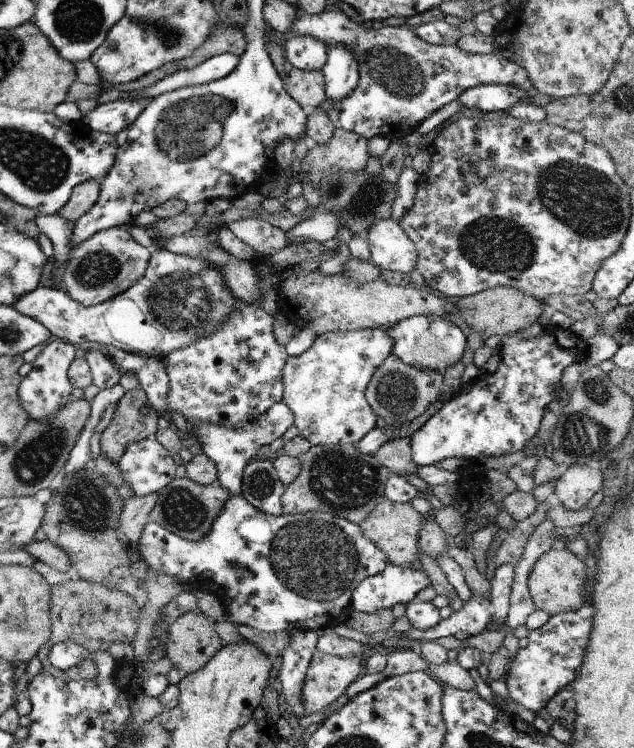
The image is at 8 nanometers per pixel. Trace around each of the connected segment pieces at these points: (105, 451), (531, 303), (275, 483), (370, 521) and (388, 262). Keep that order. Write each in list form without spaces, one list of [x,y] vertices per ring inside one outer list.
[[[142,388],[125,391],[108,427],[100,434],[101,454],[119,462],[130,443],[156,434],[158,413],[146,402]]]
[[[494,287],[485,291],[462,297],[453,301],[457,306],[462,320],[473,332],[482,334],[483,337],[504,336],[527,329],[536,323],[541,313],[544,302],[537,298],[526,296],[521,290],[514,287]]]
[[[254,458],[244,467],[241,495],[258,510],[269,515],[282,515],[284,489],[285,484],[279,479],[273,461]]]
[[[386,499],[368,514],[360,526],[363,535],[378,545],[385,552],[388,562],[393,565],[409,565],[418,558],[418,531],[424,522],[425,516],[417,512],[410,503],[392,502]]]
[[[389,219],[374,221],[365,233],[371,252],[369,262],[392,272],[411,272],[415,269],[417,250],[401,223]]]

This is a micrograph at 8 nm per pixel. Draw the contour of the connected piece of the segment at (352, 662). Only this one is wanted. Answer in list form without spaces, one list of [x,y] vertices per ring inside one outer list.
[[[316,650],[306,671],[303,686],[305,712],[311,714],[328,708],[346,688],[360,678],[362,658],[337,657]]]

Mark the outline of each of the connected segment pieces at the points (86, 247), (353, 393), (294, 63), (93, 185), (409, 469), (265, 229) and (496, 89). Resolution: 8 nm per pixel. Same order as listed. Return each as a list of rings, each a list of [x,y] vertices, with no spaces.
[[[121,226],[98,231],[96,235],[89,236],[88,240],[77,244],[77,247],[71,250],[70,261],[62,277],[64,291],[70,295],[70,298],[86,307],[104,303],[134,286],[137,280],[145,274],[150,259],[150,250],[138,244],[131,234],[122,230]]]
[[[381,327],[355,331],[328,331],[317,335],[312,346],[298,356],[286,359],[281,372],[283,393],[281,401],[291,408],[293,425],[311,446],[356,445],[376,427],[377,416],[365,397],[365,390],[376,369],[391,355],[392,337]]]
[[[288,36],[283,50],[287,66],[303,71],[320,71],[329,54],[329,46],[311,36]]]
[[[89,180],[78,185],[72,194],[72,198],[57,213],[68,220],[76,222],[85,215],[100,198],[101,183],[97,180]]]
[[[408,436],[382,443],[373,455],[394,474],[417,474],[417,465],[411,459],[411,438]]]
[[[255,215],[252,218],[237,220],[229,223],[227,227],[238,237],[246,246],[256,250],[262,256],[271,256],[282,250],[289,243],[286,234],[273,224],[262,220]]]
[[[478,85],[465,90],[457,99],[462,108],[465,106],[492,112],[525,103],[528,100],[528,93],[513,85]]]

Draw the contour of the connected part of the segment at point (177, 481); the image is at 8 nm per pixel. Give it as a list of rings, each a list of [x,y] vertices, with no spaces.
[[[189,477],[174,478],[168,486],[157,492],[157,499],[148,520],[150,523],[162,525],[162,528],[169,529],[179,537],[191,541],[204,539],[212,530],[217,516],[224,510],[229,496],[229,490],[217,480],[209,485],[201,485],[190,480]]]

